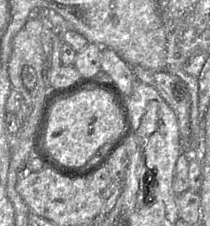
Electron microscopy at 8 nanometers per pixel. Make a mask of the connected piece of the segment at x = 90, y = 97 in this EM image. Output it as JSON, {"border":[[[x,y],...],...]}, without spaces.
{"border":[[[104,87],[84,88],[74,94],[61,96],[52,103],[44,140],[47,151],[60,163],[81,166],[90,161],[102,147],[107,147],[123,130],[123,117],[111,93]]]}

